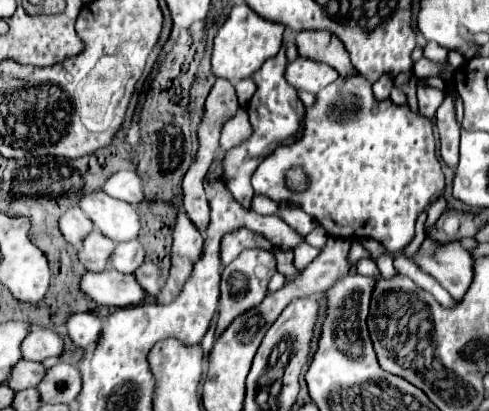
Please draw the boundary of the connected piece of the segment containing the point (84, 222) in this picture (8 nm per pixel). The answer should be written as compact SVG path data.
M70 207L62 217L60 217L60 233L68 243L74 247L80 247L80 241L86 237L88 231L92 231L94 225L92 221L80 211L80 207Z

